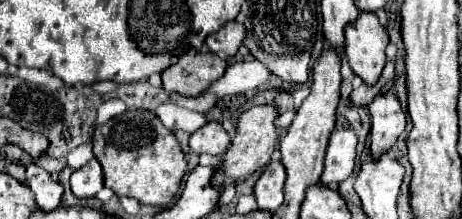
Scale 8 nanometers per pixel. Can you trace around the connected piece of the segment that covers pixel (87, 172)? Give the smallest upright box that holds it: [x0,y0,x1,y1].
[71,159,103,199]

